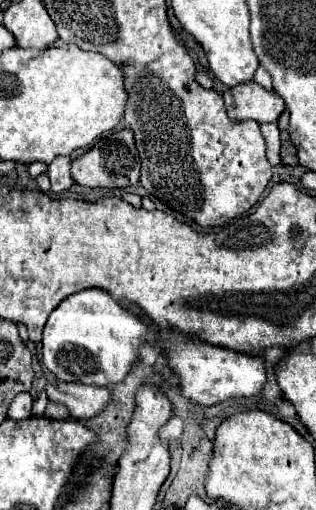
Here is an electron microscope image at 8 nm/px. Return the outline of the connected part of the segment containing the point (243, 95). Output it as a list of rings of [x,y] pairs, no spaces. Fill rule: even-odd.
[[[248,81],[248,83],[240,83],[234,87],[228,87],[224,91],[224,103],[226,103],[226,111],[228,111],[228,119],[232,119],[234,123],[242,123],[242,121],[256,121],[256,123],[276,123],[278,115],[284,111],[284,101],[274,93],[274,91],[266,91],[260,85]]]

